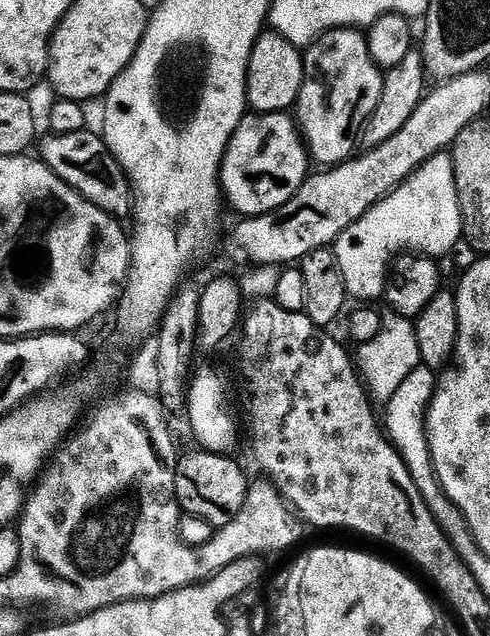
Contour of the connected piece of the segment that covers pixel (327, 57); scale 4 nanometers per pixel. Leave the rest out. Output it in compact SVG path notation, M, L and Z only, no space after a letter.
M339 29L328 31L321 36L320 47L323 51L318 55L318 79L326 86L326 111L302 111L296 115L300 124L301 134L308 144L308 155L322 169L333 169L339 164L355 158L354 138L372 117L376 105L380 105L380 97L384 86L383 68L377 67L372 61L372 53L368 49L366 35L358 29Z

